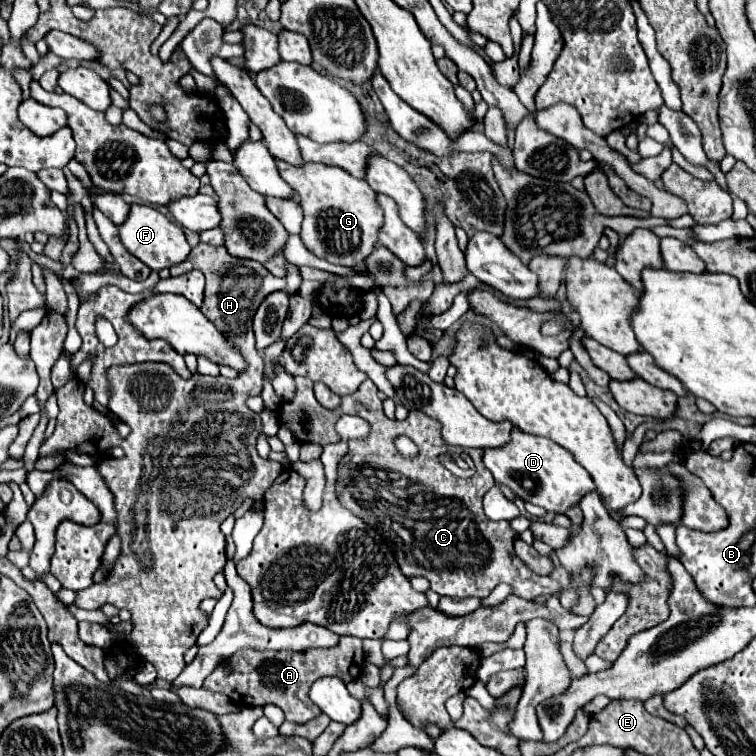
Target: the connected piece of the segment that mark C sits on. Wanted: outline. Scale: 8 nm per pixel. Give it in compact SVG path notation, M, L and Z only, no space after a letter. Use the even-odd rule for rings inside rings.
M367 378L367 380L359 386L359 390L353 394L353 400L355 400L355 406L361 404L361 410L357 410L357 414L361 412L361 416L371 424L371 434L369 434L369 440L351 440L351 442L349 442L349 452L347 452L347 456L343 456L343 462L339 462L339 468L337 468L335 494L337 494L339 502L341 502L345 508L349 508L355 516L361 516L363 522L367 522L371 528L379 530L379 534L391 544L393 554L395 554L395 560L397 560L397 564L399 564L399 568L403 570L405 576L423 576L423 578L429 580L433 592L437 592L437 594L441 594L441 596L451 596L451 598L469 598L469 596L485 598L485 596L487 596L499 582L507 582L507 584L511 584L511 586L513 586L513 594L519 596L519 598L523 598L523 600L533 600L533 598L539 596L539 594L557 594L557 592L559 592L559 584L557 584L555 580L551 580L549 576L539 576L539 574L531 572L531 570L529 570L529 568L527 568L527 566L513 554L513 540L515 540L517 534L511 530L509 522L491 522L491 520L483 514L481 500L483 500L485 492L493 488L495 480L493 480L491 472L489 472L489 470L483 466L483 462L481 462L481 450L465 450L465 452L473 458L473 462L475 462L475 470L477 470L475 476L471 476L469 480L465 480L465 478L457 478L457 476L453 476L445 466L441 466L441 462L437 460L437 456L445 452L445 444L443 444L443 440L441 440L441 432L439 432L441 426L439 426L435 420L431 420L431 418L427 418L425 414L421 414L421 410L411 410L409 416L407 416L405 420L389 420L389 418L383 414L381 400L379 400L379 396L377 396L377 388L375 388L375 384L373 384L369 378ZM399 434L411 436L411 440L415 440L415 444L419 444L419 450L421 450L421 454L419 454L419 464L413 464L411 460L405 460L405 458L395 450L395 446L393 446L393 438L399 436Z

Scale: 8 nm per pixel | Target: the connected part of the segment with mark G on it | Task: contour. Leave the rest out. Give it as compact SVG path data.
M275 160L275 164L281 178L293 186L299 198L299 206L303 210L301 240L307 250L333 264L361 264L377 244L377 230L383 224L383 212L375 206L375 192L369 188L369 184L347 174L339 166L317 162L291 166L283 160Z

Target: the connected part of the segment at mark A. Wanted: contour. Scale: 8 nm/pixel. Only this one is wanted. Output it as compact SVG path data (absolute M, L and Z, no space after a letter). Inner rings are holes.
M341 636L339 644L333 648L309 648L305 652L291 650L239 650L227 662L217 664L217 668L203 680L203 688L211 692L221 692L229 700L243 706L263 706L275 704L285 712L285 720L305 724L319 716L319 708L309 700L309 686L321 676L337 676L343 682L351 682L361 674L365 662L365 652L361 640L355 636Z

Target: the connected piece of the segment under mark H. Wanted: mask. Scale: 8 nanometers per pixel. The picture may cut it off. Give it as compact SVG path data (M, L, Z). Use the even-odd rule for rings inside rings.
M197 244L191 254L187 256L185 262L181 262L181 266L171 266L170 275L172 277L185 274L189 270L201 270L205 274L205 280L207 280L207 286L205 286L205 300L203 300L203 306L201 306L201 312L205 312L205 316L219 328L219 332L229 340L229 342L235 342L235 346L239 346L245 362L247 362L247 370L243 370L243 374L237 374L237 378L225 378L225 376L203 376L203 374L191 374L191 378L179 378L179 374L175 374L173 366L167 366L167 364L161 364L161 362L145 362L145 364L129 364L129 366L111 366L111 370L107 370L107 380L109 380L109 388L111 388L111 397L108 404L108 409L112 414L115 414L119 420L125 422L129 428L131 428L131 434L125 438L125 456L122 459L115 459L109 457L108 460L102 460L97 464L97 469L103 477L105 483L113 493L115 498L115 510L117 510L117 536L121 538L121 556L115 560L111 572L103 578L103 582L97 582L97 584L91 584L87 590L81 590L77 592L77 600L75 604L79 608L85 608L85 610L97 610L101 604L109 602L117 608L127 608L131 612L131 618L133 618L133 632L131 632L131 644L135 648L135 652L139 654L141 660L145 662L151 662L157 670L157 678L163 678L167 682L175 680L185 662L183 662L183 654L195 644L197 636L207 628L209 622L201 622L201 600L207 598L207 596L213 596L213 598L221 598L221 592L217 590L217 586L213 584L213 576L225 566L227 558L225 558L225 536L221 534L219 530L219 524L231 516L241 504L245 498L251 498L251 500L263 500L263 494L267 492L267 488L273 484L273 480L279 476L279 472L283 470L283 466L279 462L273 462L269 458L261 458L257 454L257 436L259 436L259 430L261 430L261 418L259 414L251 412L245 404L245 400L249 396L255 396L261 392L261 378L263 378L263 358L261 354L257 352L255 348L255 338L253 338L253 330L251 330L251 320L253 320L253 314L255 310L259 308L259 304L263 302L263 298L275 290L285 290L285 278L277 278L273 276L263 264L255 262L255 260L245 260L245 258L235 258L227 252L225 246L211 246L211 244Z

